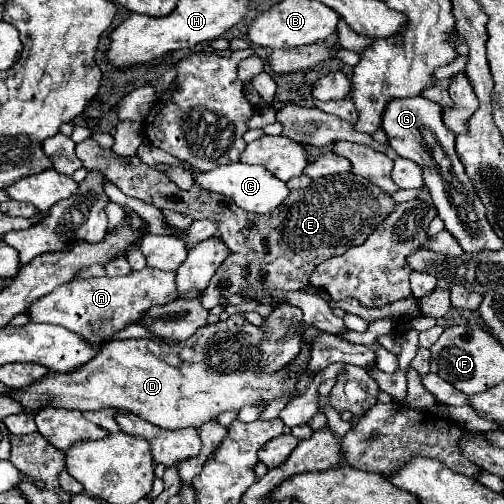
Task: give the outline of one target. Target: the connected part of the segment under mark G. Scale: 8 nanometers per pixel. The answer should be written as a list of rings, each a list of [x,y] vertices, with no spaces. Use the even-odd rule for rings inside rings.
[[[422,96],[396,98],[388,104],[382,116],[382,128],[398,156],[408,158],[422,166],[424,184],[432,194],[434,208],[438,210],[438,218],[444,222],[446,230],[458,240],[462,250],[468,254],[478,254],[484,250],[500,250],[502,242],[494,234],[492,226],[488,224],[484,206],[480,204],[480,198],[476,196],[470,180],[464,176],[464,166],[460,164],[454,150],[456,134],[452,134],[452,130],[444,124],[440,106]],[[424,132],[430,132],[434,136],[434,142],[428,144]]]

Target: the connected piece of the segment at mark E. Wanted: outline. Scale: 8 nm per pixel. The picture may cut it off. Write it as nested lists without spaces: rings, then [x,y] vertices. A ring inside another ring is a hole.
[[[94,140],[76,144],[76,156],[88,170],[104,172],[126,196],[148,202],[156,208],[172,208],[188,214],[194,220],[208,216],[216,222],[218,236],[232,250],[218,272],[212,276],[202,294],[204,308],[220,304],[220,296],[230,298],[242,290],[300,290],[308,284],[308,274],[324,260],[344,254],[348,248],[362,244],[374,228],[382,224],[394,210],[396,202],[372,182],[356,174],[336,174],[312,180],[308,188],[292,190],[288,198],[268,214],[244,212],[232,200],[210,192],[194,182],[190,190],[180,190],[170,178],[152,166],[140,162],[136,156],[118,158],[112,150],[100,148]]]

